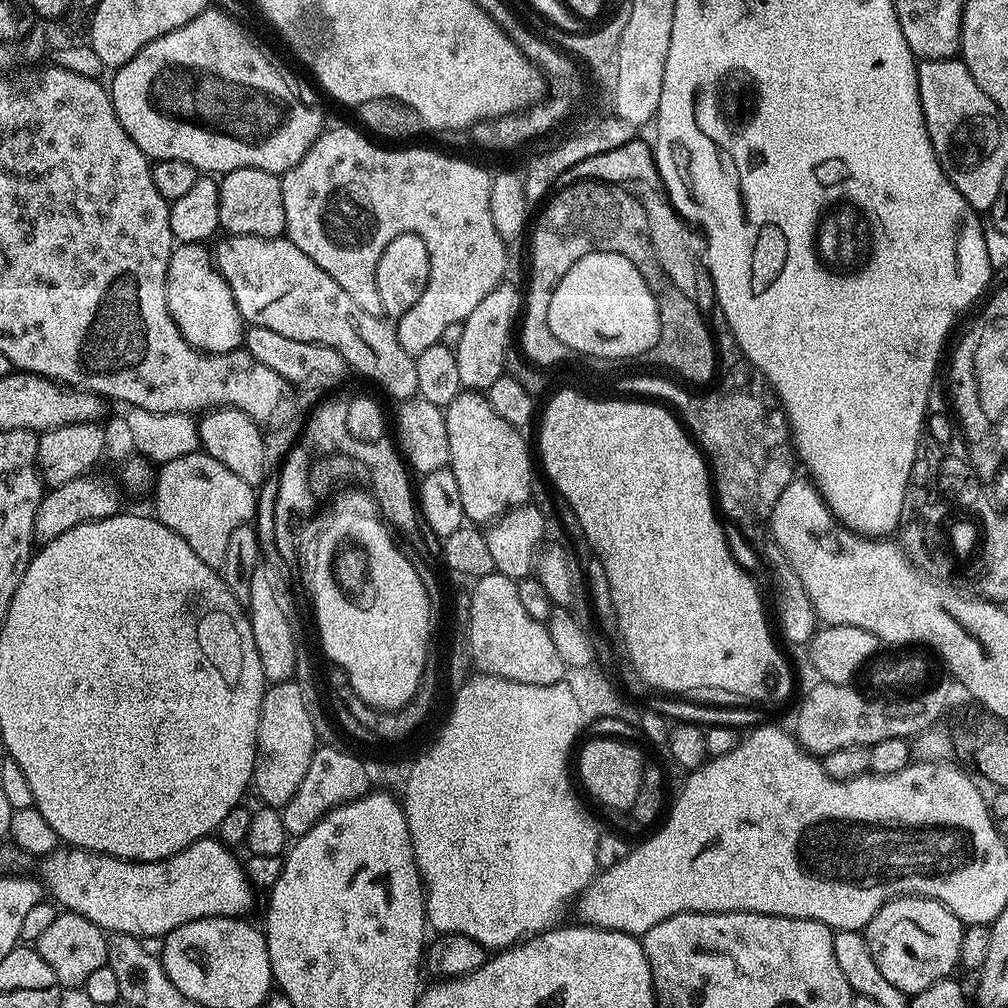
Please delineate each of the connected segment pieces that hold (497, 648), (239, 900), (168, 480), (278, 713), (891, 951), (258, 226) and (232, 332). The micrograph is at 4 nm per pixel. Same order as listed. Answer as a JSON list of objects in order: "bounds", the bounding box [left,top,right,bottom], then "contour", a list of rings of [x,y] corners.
[{"bounds":[468,571,565,686],"contour":[[[495,571],[488,576],[481,576],[475,581],[476,589],[471,589],[470,618],[468,619],[468,652],[473,665],[476,664],[481,673],[498,678],[506,678],[514,682],[522,682],[530,686],[550,686],[559,684],[565,679],[565,667],[562,658],[558,658],[558,650],[554,642],[550,642],[547,627],[541,621],[530,618],[518,599],[516,581]]]},{"bounds":[38,838,254,938],"contour":[[[219,838],[196,840],[164,860],[123,860],[117,856],[107,856],[104,852],[91,852],[89,848],[60,846],[39,861],[38,876],[51,899],[61,909],[82,914],[82,918],[90,918],[90,922],[104,929],[105,933],[163,938],[187,920],[201,920],[207,916],[240,918],[248,914],[244,912],[252,908],[254,885],[248,879],[245,865],[241,861],[239,864],[232,852],[235,851]]]},{"bounds":[154,450,246,569],"contour":[[[203,450],[186,454],[185,457],[166,461],[159,465],[154,476],[154,493],[156,492],[155,519],[161,522],[174,534],[178,534],[188,543],[190,550],[206,562],[206,566],[219,569],[226,558],[226,546],[230,534],[234,534],[235,525],[224,522],[224,514],[230,510],[230,504],[240,500],[240,491],[246,486],[234,474],[226,470],[222,462],[210,458]]]},{"bounds":[251,679,318,809],"contour":[[[295,679],[268,684],[264,689],[262,710],[256,735],[256,761],[252,771],[251,787],[261,796],[267,807],[283,809],[294,798],[294,790],[302,786],[306,770],[310,770],[310,758],[314,758],[318,739],[306,710],[305,701]]]},{"bounds":[863,896,965,994],"contour":[[[897,896],[880,907],[863,934],[882,975],[898,990],[915,994],[957,971],[964,930],[965,925],[942,902],[926,896]]]},{"bounds":[218,168,286,238],"contour":[[[239,168],[219,177],[218,214],[221,229],[229,236],[270,236],[280,238],[286,232],[286,206],[282,202],[281,177],[257,168]]]},{"bounds":[168,243,246,352],"contour":[[[177,243],[168,260],[168,309],[178,326],[178,330],[191,344],[201,352],[235,352],[244,343],[246,321],[240,316],[238,306],[234,302],[234,294],[230,286],[222,278],[218,269],[214,267],[214,256],[208,252],[203,243]]]}]

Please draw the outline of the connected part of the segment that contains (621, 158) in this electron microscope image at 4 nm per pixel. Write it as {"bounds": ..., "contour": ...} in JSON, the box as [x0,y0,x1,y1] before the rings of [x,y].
{"bounds":[555,138,717,308],"contour":[[[637,138],[617,146],[614,150],[603,151],[592,158],[585,158],[577,165],[571,166],[564,173],[559,174],[555,187],[562,189],[568,184],[584,180],[584,172],[588,172],[588,180],[601,180],[612,184],[622,184],[625,188],[631,188],[634,194],[638,194],[640,204],[648,211],[648,220],[651,221],[652,240],[656,240],[656,252],[660,252],[660,262],[671,273],[672,279],[692,300],[700,300],[700,308],[717,307],[716,288],[712,284],[712,276],[708,273],[705,261],[696,257],[692,249],[692,236],[688,233],[689,225],[686,223],[680,211],[672,204],[668,197],[666,186],[660,177],[660,171],[656,165],[656,154],[651,143],[644,138]]]}

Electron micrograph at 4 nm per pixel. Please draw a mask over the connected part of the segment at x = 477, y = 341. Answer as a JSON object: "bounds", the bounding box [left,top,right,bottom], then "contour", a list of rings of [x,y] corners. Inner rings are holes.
{"bounds":[454,282,522,390],"contour":[[[502,282],[494,290],[490,290],[490,294],[486,294],[486,298],[482,298],[482,302],[478,302],[478,306],[474,306],[474,310],[470,310],[470,314],[465,318],[462,324],[462,338],[458,338],[454,349],[458,358],[458,378],[460,379],[460,387],[464,390],[487,390],[490,386],[494,386],[494,382],[498,382],[498,378],[505,375],[503,368],[503,359],[506,350],[510,346],[511,338],[514,336],[514,325],[517,323],[518,317],[522,312],[522,292],[516,289],[509,282]]]}

